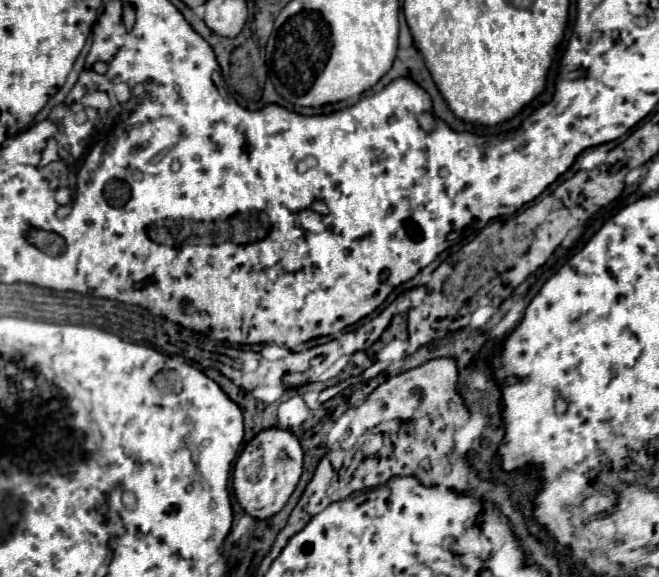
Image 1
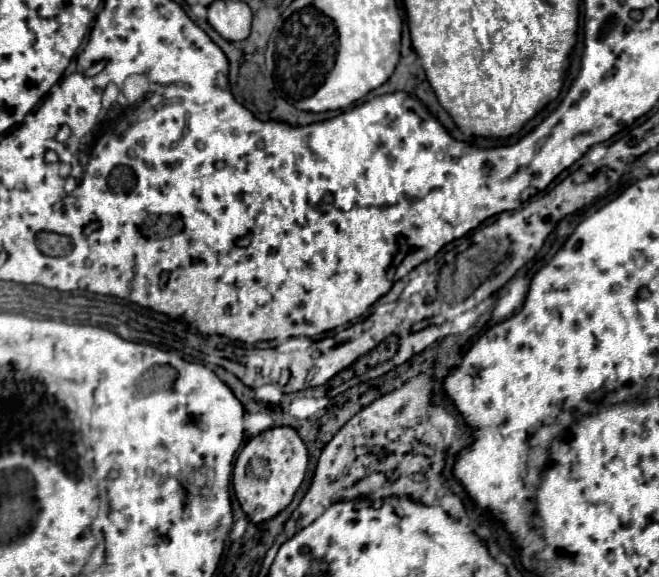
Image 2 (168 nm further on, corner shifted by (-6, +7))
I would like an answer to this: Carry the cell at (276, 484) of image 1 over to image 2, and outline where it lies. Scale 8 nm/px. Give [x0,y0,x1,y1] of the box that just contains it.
[233,428,307,524]

